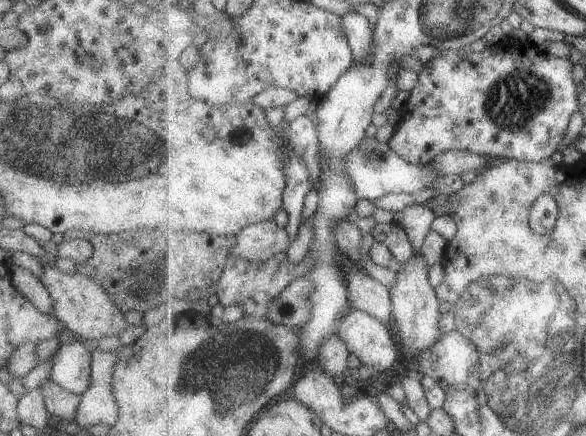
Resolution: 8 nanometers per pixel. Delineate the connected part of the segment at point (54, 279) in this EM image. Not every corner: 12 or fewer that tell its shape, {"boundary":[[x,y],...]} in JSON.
{"boundary":[[43,266],[53,315],[83,340],[130,326],[99,284]]}

